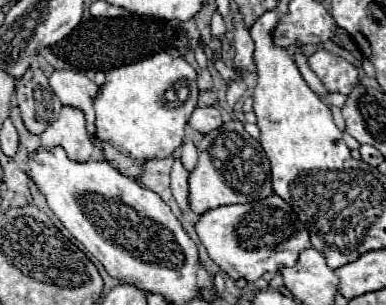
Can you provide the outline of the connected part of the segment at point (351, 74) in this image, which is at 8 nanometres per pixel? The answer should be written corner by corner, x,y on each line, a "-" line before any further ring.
318,49
314,55
308,57
308,67
318,75
328,91
338,91
346,95
356,83
360,83
358,71
352,63
324,49

